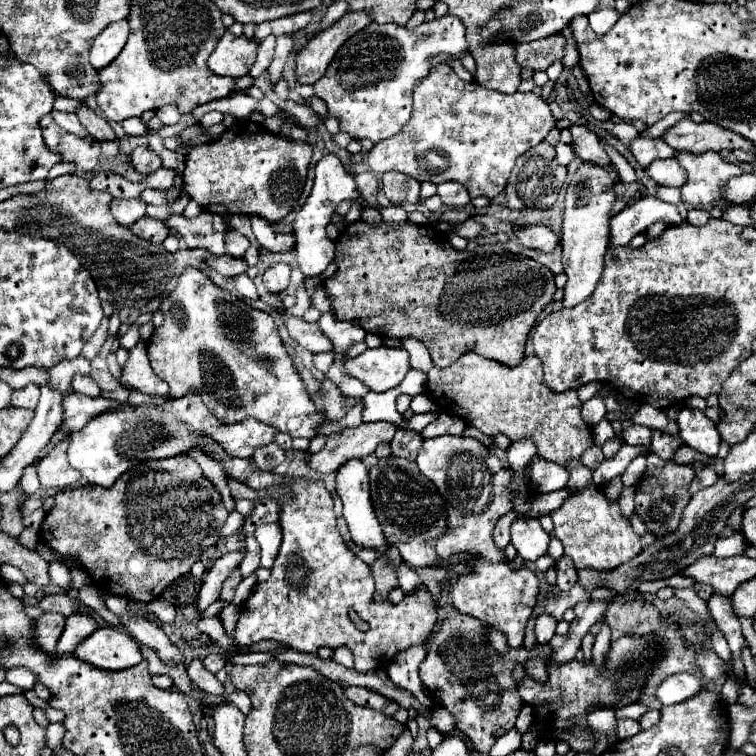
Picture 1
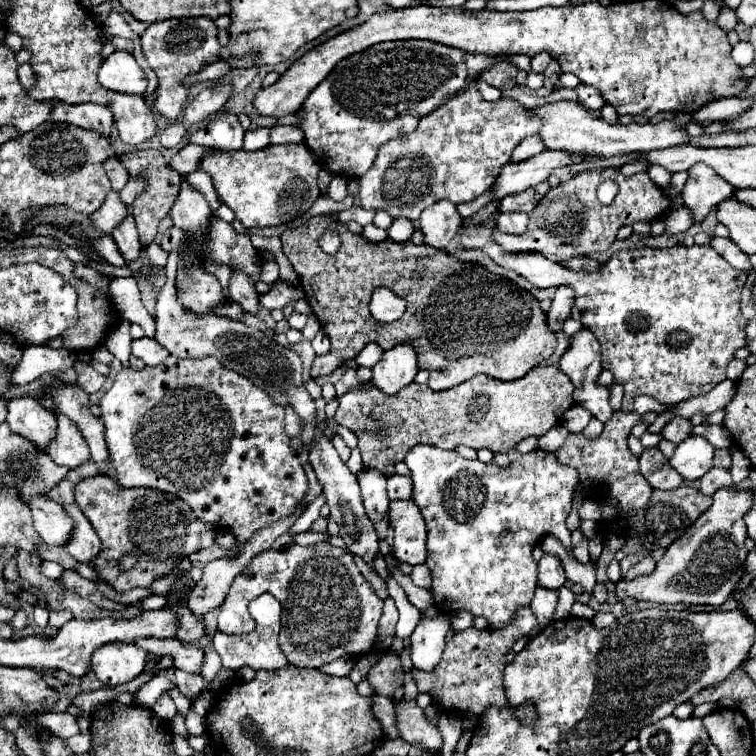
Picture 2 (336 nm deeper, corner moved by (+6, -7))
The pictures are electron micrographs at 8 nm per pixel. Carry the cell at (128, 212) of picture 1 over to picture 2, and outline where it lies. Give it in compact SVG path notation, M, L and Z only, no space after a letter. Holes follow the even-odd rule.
M126 215L126 219L122 219L122 223L118 223L118 227L114 227L114 233L110 233L110 235L116 241L120 253L124 255L126 261L134 261L138 257L138 251L142 249L142 245L138 241L138 231L134 227L132 215Z

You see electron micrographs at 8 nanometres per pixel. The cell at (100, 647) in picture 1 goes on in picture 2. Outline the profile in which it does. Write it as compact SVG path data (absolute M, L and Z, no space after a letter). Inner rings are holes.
M106 643L92 653L92 671L106 685L116 687L138 677L146 663L146 651L132 643Z

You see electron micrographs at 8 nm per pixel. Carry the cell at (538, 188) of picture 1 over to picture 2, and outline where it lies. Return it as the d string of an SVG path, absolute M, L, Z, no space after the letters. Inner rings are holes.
M540 183L536 187L528 187L526 191L508 195L506 199L500 201L500 211L502 213L532 213L548 189L550 189L548 183Z

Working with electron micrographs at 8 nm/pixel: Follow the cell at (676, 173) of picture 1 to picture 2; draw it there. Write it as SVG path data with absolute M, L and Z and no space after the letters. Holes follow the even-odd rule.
M696 163L688 171L688 179L682 189L682 199L684 205L692 209L694 223L700 223L708 215L710 207L730 197L732 189L734 187L720 179L720 175L716 175L708 165Z

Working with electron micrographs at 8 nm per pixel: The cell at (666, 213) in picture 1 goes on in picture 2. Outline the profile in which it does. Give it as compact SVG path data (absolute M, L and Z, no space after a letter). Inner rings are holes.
M558 287L556 295L554 295L554 299L552 299L552 307L550 307L550 311L546 313L546 315L548 315L550 329L552 329L554 333L560 331L560 323L570 317L572 305L574 305L574 291L570 291L570 287Z

